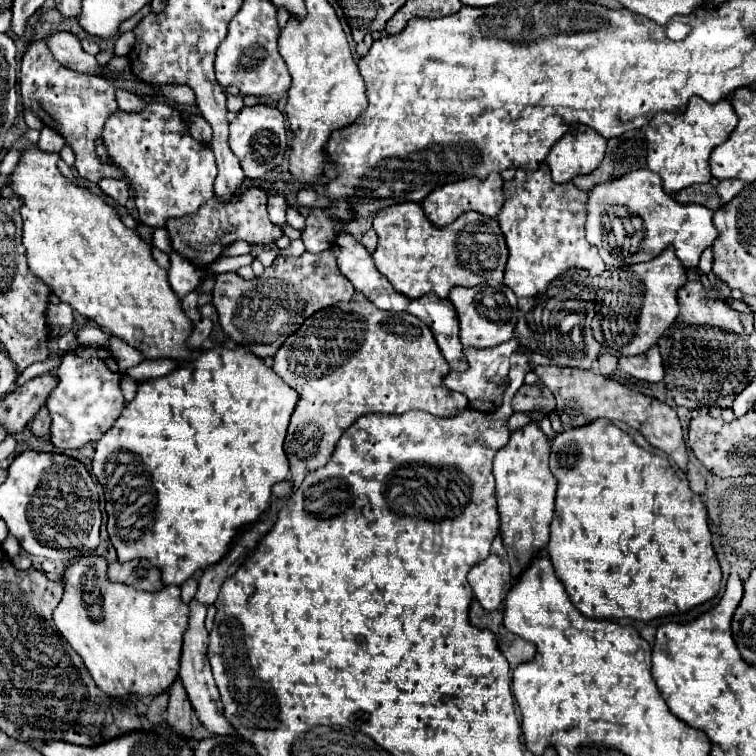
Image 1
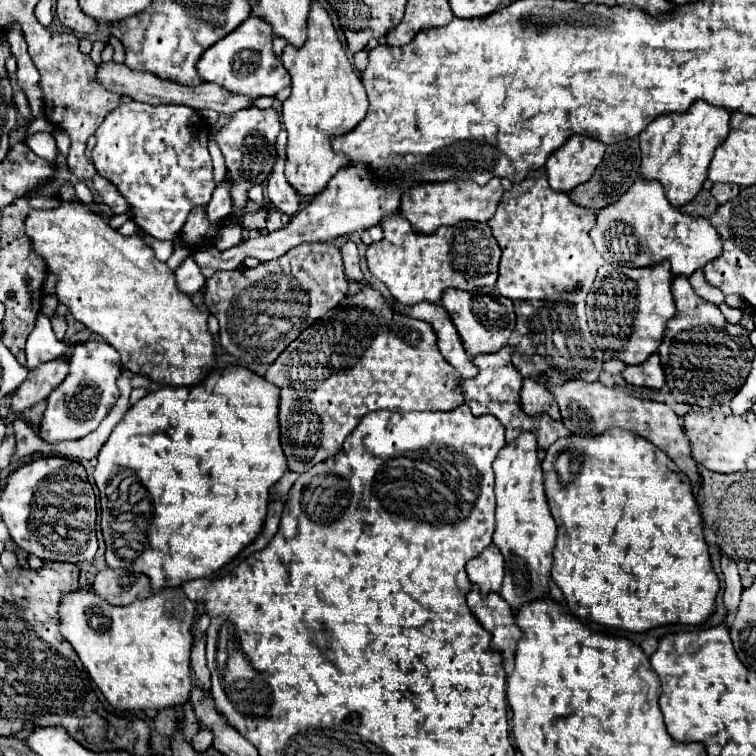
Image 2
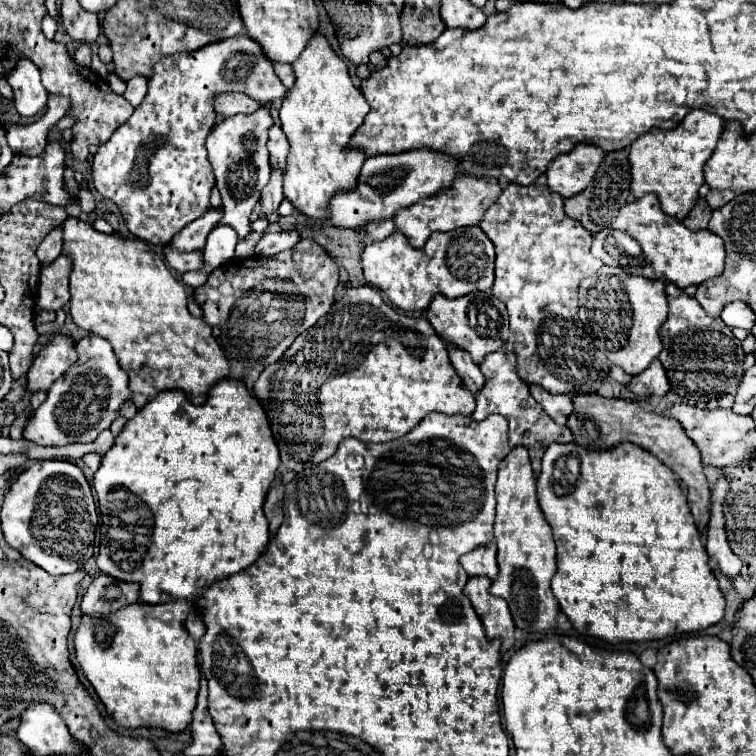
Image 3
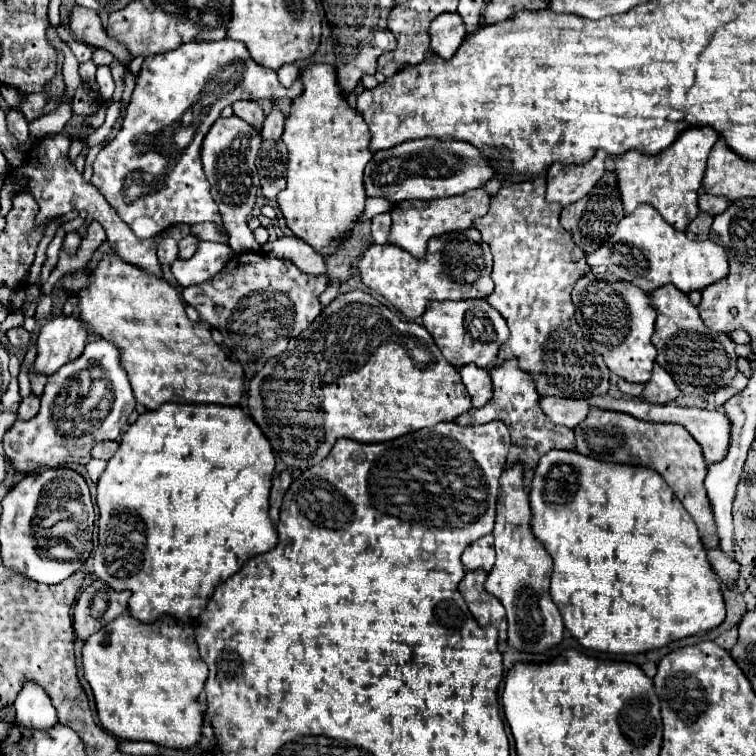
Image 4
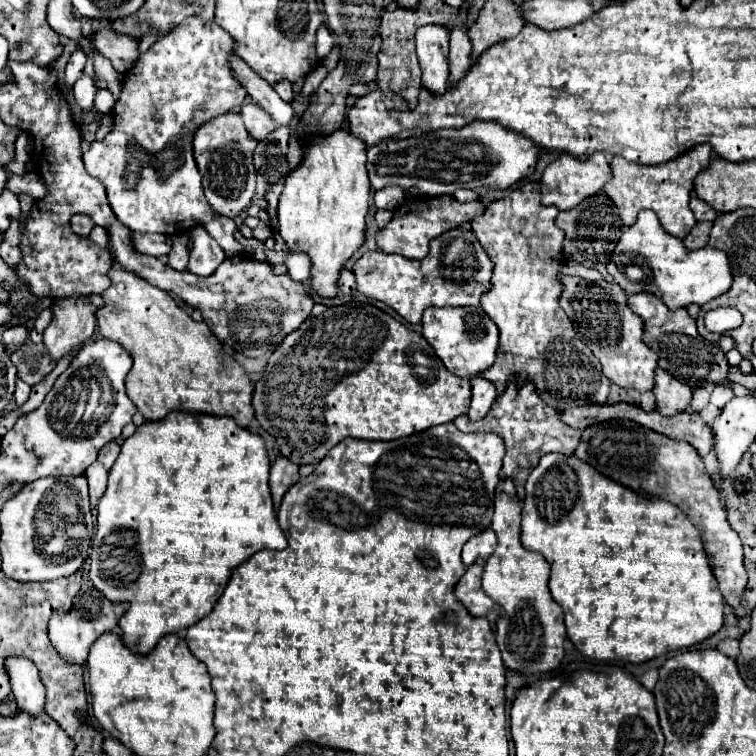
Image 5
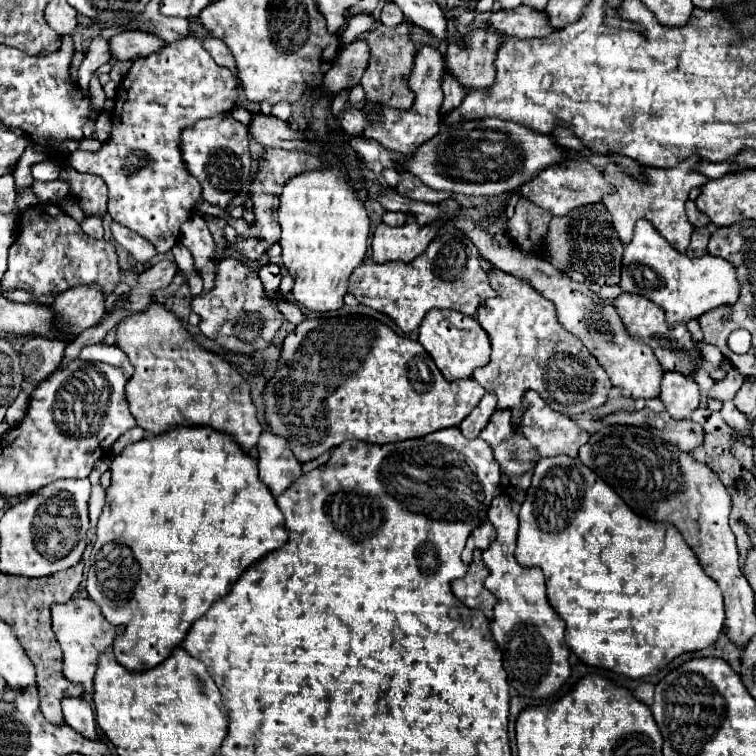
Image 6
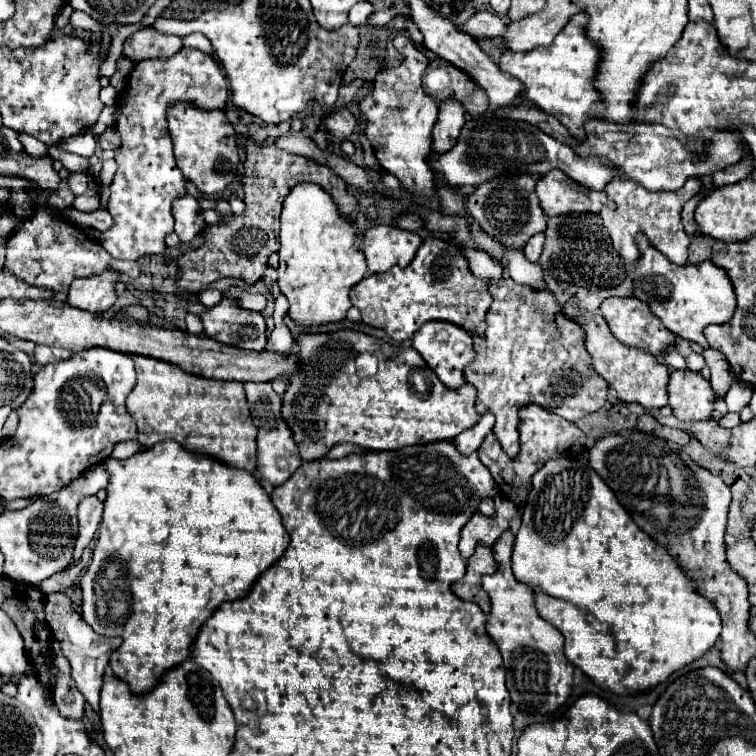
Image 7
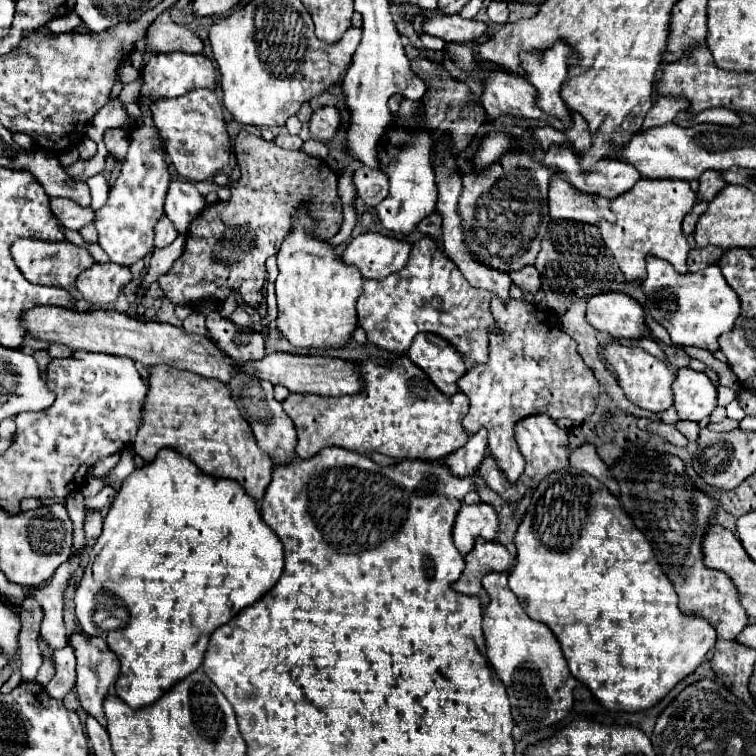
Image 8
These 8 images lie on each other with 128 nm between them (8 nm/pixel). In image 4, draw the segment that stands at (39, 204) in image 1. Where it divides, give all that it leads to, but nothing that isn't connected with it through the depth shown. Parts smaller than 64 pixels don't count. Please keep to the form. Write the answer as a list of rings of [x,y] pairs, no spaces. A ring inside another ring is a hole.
[[[104,254],[102,262],[92,272],[90,286],[78,294],[80,320],[86,322],[104,340],[116,344],[122,354],[122,366],[128,372],[128,380],[138,404],[148,410],[156,410],[166,402],[176,404],[222,404],[240,406],[244,386],[244,370],[240,364],[232,364],[222,348],[212,340],[212,326],[206,322],[192,322],[186,316],[184,302],[178,288],[170,286],[162,278],[152,278],[148,272],[124,264],[116,254]]]

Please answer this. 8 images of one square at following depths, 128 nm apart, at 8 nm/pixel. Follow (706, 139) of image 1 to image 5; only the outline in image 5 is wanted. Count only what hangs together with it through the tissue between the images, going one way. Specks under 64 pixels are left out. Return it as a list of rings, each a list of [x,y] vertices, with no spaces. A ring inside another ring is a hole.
[[[700,144],[688,150],[688,154],[682,154],[676,160],[670,160],[660,166],[642,166],[636,162],[628,162],[622,156],[612,156],[612,158],[616,158],[610,160],[612,180],[604,186],[604,194],[616,204],[624,226],[632,226],[636,222],[638,212],[650,208],[656,212],[658,220],[662,222],[668,234],[684,240],[690,234],[692,226],[696,224],[688,202],[690,202],[690,192],[694,188],[694,178],[710,164],[712,158],[710,144]]]

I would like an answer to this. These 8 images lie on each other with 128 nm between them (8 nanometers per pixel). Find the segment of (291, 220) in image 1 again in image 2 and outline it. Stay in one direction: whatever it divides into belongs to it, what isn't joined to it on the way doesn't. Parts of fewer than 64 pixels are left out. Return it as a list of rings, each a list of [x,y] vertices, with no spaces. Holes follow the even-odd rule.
[[[282,130],[276,138],[276,164],[272,168],[272,174],[268,178],[268,198],[288,216],[294,216],[298,212],[298,194],[296,190],[286,182],[284,176],[284,162],[286,162],[286,132]]]

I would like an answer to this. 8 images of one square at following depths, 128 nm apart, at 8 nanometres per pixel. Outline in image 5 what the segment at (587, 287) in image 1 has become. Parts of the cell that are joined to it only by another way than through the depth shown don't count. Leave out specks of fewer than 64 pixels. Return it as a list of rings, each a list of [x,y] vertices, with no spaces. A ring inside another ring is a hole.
[[[526,182],[522,188],[512,190],[508,198],[492,202],[482,216],[472,220],[472,232],[478,236],[480,244],[484,244],[486,252],[494,254],[494,276],[492,276],[492,288],[488,294],[480,298],[482,310],[492,318],[492,322],[498,326],[500,344],[496,352],[496,362],[492,368],[484,370],[482,376],[490,380],[498,396],[506,390],[506,386],[516,380],[516,384],[532,382],[536,386],[536,392],[540,398],[554,408],[568,408],[568,404],[586,406],[586,404],[606,404],[610,394],[610,380],[602,374],[600,362],[590,352],[590,348],[576,336],[576,330],[568,316],[560,308],[560,294],[562,286],[558,282],[558,270],[562,266],[562,242],[564,232],[556,228],[554,218],[558,210],[554,206],[542,206],[540,204],[540,184],[538,182]]]

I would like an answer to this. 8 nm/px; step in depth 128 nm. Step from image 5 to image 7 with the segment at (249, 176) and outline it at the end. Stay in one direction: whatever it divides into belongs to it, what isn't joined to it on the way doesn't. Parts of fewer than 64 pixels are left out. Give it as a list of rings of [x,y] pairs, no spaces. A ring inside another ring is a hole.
[[[176,102],[168,108],[168,132],[174,142],[176,164],[182,174],[196,184],[204,194],[222,194],[236,180],[238,166],[238,144],[236,132],[220,108],[200,110],[186,102]]]

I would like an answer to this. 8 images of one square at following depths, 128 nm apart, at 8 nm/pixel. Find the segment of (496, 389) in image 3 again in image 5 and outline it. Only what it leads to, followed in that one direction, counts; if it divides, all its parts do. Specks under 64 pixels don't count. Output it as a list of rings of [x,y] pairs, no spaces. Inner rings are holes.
[[[530,382],[524,384],[522,388],[506,388],[504,394],[492,404],[492,410],[488,412],[486,418],[478,420],[478,422],[470,422],[470,420],[466,420],[466,416],[460,416],[460,418],[454,420],[456,428],[460,428],[464,432],[496,432],[504,440],[506,460],[504,460],[504,466],[502,466],[502,478],[510,478],[514,482],[516,494],[518,494],[520,500],[524,498],[524,484],[526,484],[526,476],[530,474],[530,468],[522,470],[516,464],[518,454],[528,456],[532,466],[536,466],[540,456],[544,456],[548,452],[560,452],[560,454],[572,456],[580,438],[582,438],[580,430],[574,430],[560,420],[560,414],[558,414],[556,408],[550,408],[548,404],[544,404],[540,400],[540,396],[536,394],[536,390],[532,388]]]

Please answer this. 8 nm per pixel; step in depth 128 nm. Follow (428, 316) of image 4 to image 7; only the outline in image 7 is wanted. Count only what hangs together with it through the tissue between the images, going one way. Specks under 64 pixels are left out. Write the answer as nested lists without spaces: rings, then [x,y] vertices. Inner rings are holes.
[[[428,322],[424,324],[412,338],[412,348],[426,360],[426,364],[436,372],[440,382],[452,390],[460,388],[464,384],[464,366],[474,360],[474,342],[468,332],[462,328],[456,328],[454,324],[442,324],[442,322]]]

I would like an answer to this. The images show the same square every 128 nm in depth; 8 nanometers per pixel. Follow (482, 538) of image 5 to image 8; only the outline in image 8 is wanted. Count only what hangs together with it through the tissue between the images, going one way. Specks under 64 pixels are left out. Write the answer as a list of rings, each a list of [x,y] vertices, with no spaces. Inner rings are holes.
[[[476,504],[466,506],[458,510],[454,528],[452,528],[452,540],[454,546],[462,556],[466,556],[468,550],[472,550],[476,538],[494,540],[498,532],[498,516],[492,506],[488,504]]]

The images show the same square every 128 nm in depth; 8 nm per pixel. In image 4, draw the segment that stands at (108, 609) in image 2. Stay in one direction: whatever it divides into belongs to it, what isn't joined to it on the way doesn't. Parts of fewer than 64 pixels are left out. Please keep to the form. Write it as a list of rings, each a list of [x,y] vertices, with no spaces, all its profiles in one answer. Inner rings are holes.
[[[128,612],[104,626],[104,630],[92,634],[82,648],[84,676],[94,692],[96,712],[102,728],[114,738],[132,742],[152,742],[156,746],[188,750],[200,742],[204,714],[206,714],[206,692],[204,682],[208,678],[208,666],[200,660],[194,642],[192,626],[176,622],[172,618],[158,620],[152,626],[136,622]]]

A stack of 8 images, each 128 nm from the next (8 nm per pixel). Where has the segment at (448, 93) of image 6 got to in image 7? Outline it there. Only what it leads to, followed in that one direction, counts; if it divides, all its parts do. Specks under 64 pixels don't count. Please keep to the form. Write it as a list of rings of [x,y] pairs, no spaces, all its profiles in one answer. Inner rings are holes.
[[[448,100],[448,104],[440,104],[438,122],[432,132],[434,134],[432,150],[438,154],[448,152],[456,144],[464,122],[466,122],[464,108],[460,108],[460,104],[456,104],[454,100]]]

